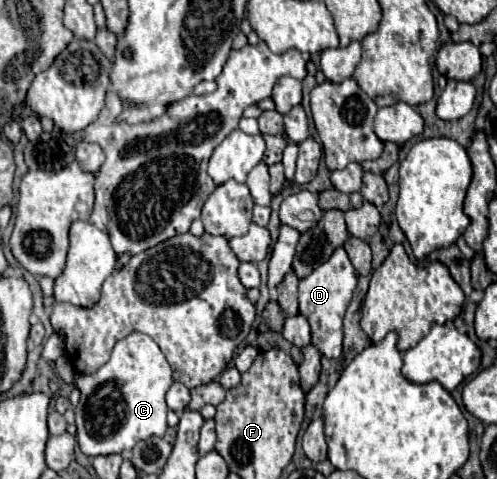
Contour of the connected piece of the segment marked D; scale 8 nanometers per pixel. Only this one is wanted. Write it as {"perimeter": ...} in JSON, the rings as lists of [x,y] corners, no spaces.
{"perimeter":[[[337,248],[327,262],[315,268],[307,278],[299,282],[299,312],[309,318],[311,324],[311,344],[319,348],[319,352],[327,358],[337,358],[341,354],[343,342],[343,316],[351,302],[353,290],[357,286],[357,272],[345,252],[345,248]]]}

